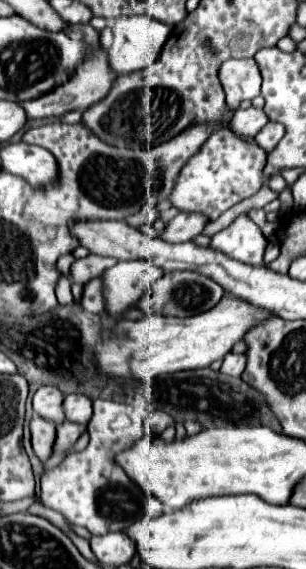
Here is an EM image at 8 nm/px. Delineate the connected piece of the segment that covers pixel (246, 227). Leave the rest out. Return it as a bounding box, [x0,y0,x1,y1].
[211,214,267,264]

